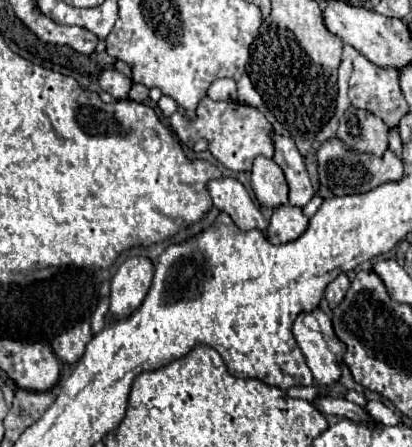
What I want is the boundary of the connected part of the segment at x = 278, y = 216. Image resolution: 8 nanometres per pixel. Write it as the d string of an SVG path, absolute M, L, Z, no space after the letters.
M281 205L273 211L273 217L271 217L269 229L267 229L267 239L273 245L295 241L307 229L307 223L309 223L309 219L305 217L301 207Z

